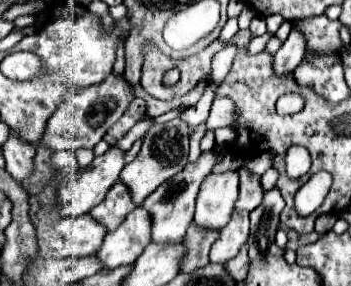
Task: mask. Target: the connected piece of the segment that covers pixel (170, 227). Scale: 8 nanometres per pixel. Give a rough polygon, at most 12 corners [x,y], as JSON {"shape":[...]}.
{"shape":[[213,151],[143,201],[153,243],[181,243]]}

